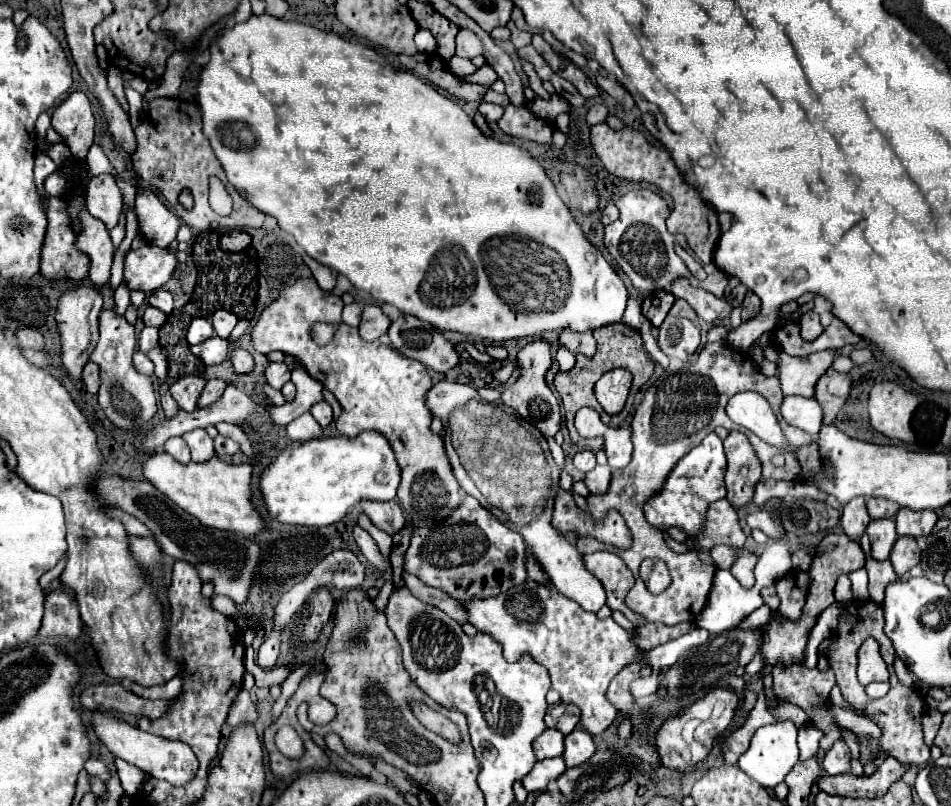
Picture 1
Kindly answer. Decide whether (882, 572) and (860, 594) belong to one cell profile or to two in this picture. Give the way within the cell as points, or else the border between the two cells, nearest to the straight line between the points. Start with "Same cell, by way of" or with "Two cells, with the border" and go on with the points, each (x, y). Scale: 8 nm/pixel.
Two cells, with the border (865, 567), (868, 571), (869, 577), (870, 600)

